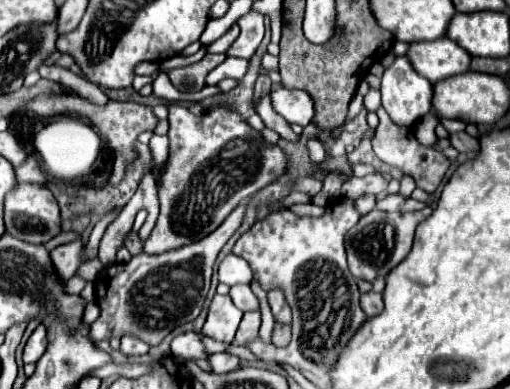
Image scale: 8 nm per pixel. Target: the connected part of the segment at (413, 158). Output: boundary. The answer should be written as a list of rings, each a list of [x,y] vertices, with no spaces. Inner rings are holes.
[[[383,106],[377,108],[375,114],[379,116],[379,126],[375,128],[375,134],[373,134],[373,138],[371,138],[371,144],[373,144],[373,150],[375,150],[377,158],[383,160],[385,164],[391,164],[391,166],[399,168],[403,174],[413,176],[417,188],[433,194],[433,192],[439,188],[445,172],[449,170],[449,160],[447,160],[447,164],[443,164],[445,158],[443,158],[437,150],[423,148],[423,146],[417,142],[417,138],[415,138],[415,134],[413,134],[413,128],[397,126],[397,124],[389,118],[389,114],[385,112]]]

